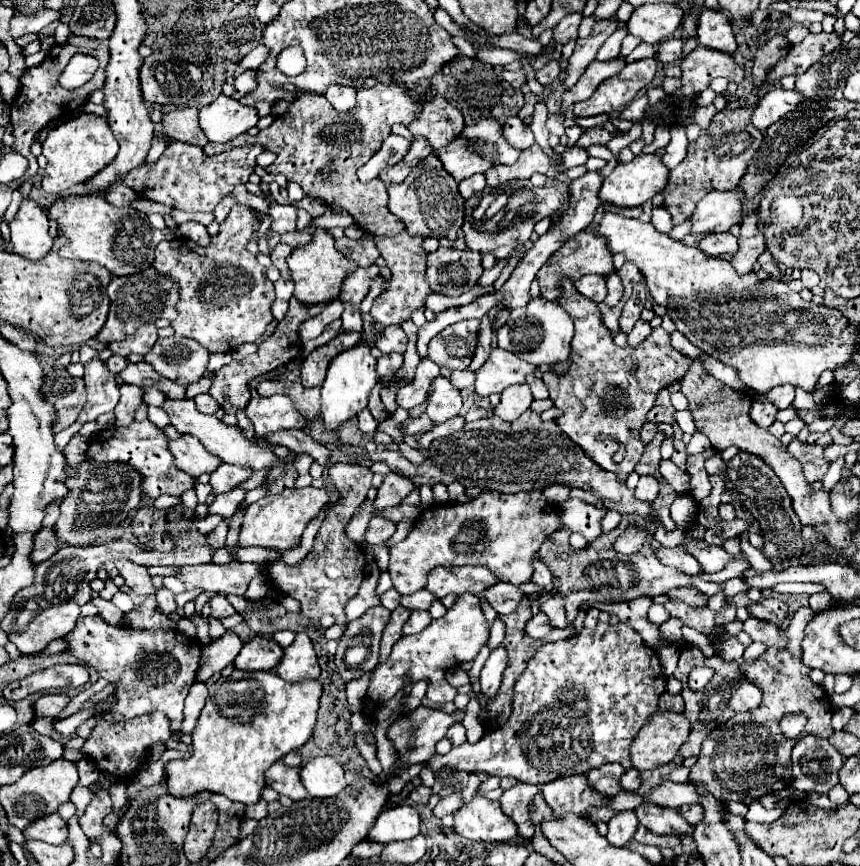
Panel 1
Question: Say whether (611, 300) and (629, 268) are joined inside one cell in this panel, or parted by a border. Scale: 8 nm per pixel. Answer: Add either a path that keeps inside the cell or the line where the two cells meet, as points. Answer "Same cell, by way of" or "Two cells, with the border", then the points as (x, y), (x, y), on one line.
Two cells, with the border (615, 271), (623, 283), (624, 296), (621, 300), (622, 303)

